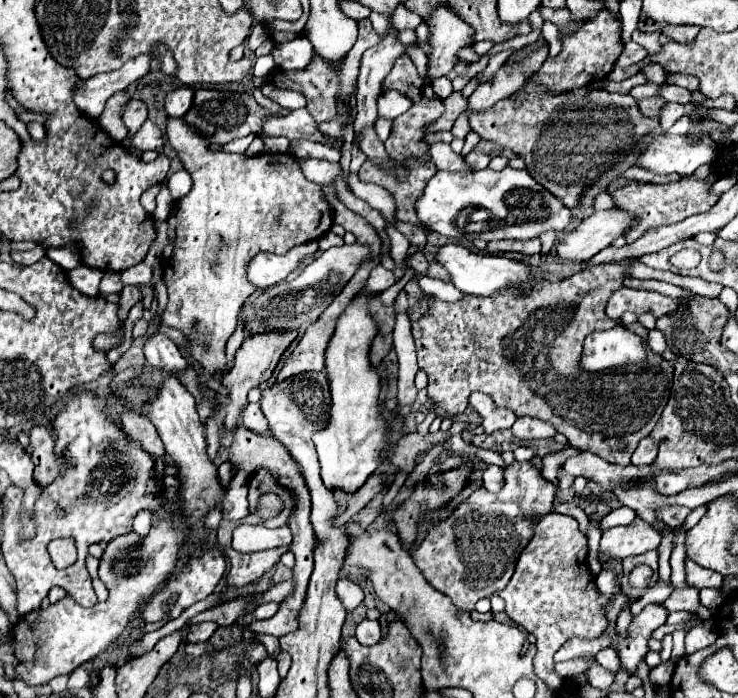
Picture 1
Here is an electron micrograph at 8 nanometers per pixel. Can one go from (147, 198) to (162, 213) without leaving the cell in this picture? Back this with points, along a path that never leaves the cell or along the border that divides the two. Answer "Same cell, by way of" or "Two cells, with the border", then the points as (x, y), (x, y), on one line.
Two cells, with the border (152, 218), (154, 211), (157, 207), (155, 198), (159, 193), (159, 184)

